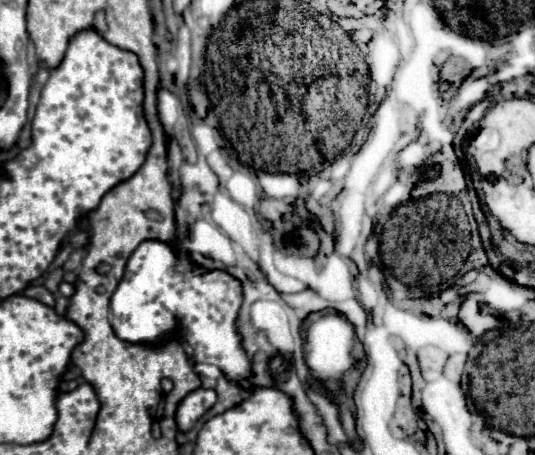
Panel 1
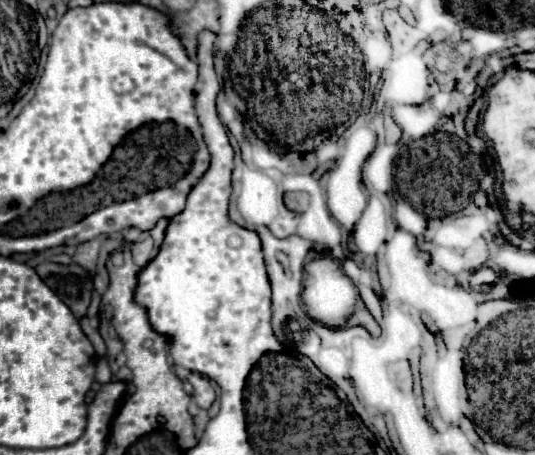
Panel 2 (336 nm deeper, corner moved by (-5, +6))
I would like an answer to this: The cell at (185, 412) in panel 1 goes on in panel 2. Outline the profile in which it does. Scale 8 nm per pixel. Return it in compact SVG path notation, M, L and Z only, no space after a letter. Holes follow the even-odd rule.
M189 374L187 380L191 382L193 386L193 396L195 396L195 402L199 408L209 408L215 400L215 390L213 386L209 384L209 380L201 374Z

